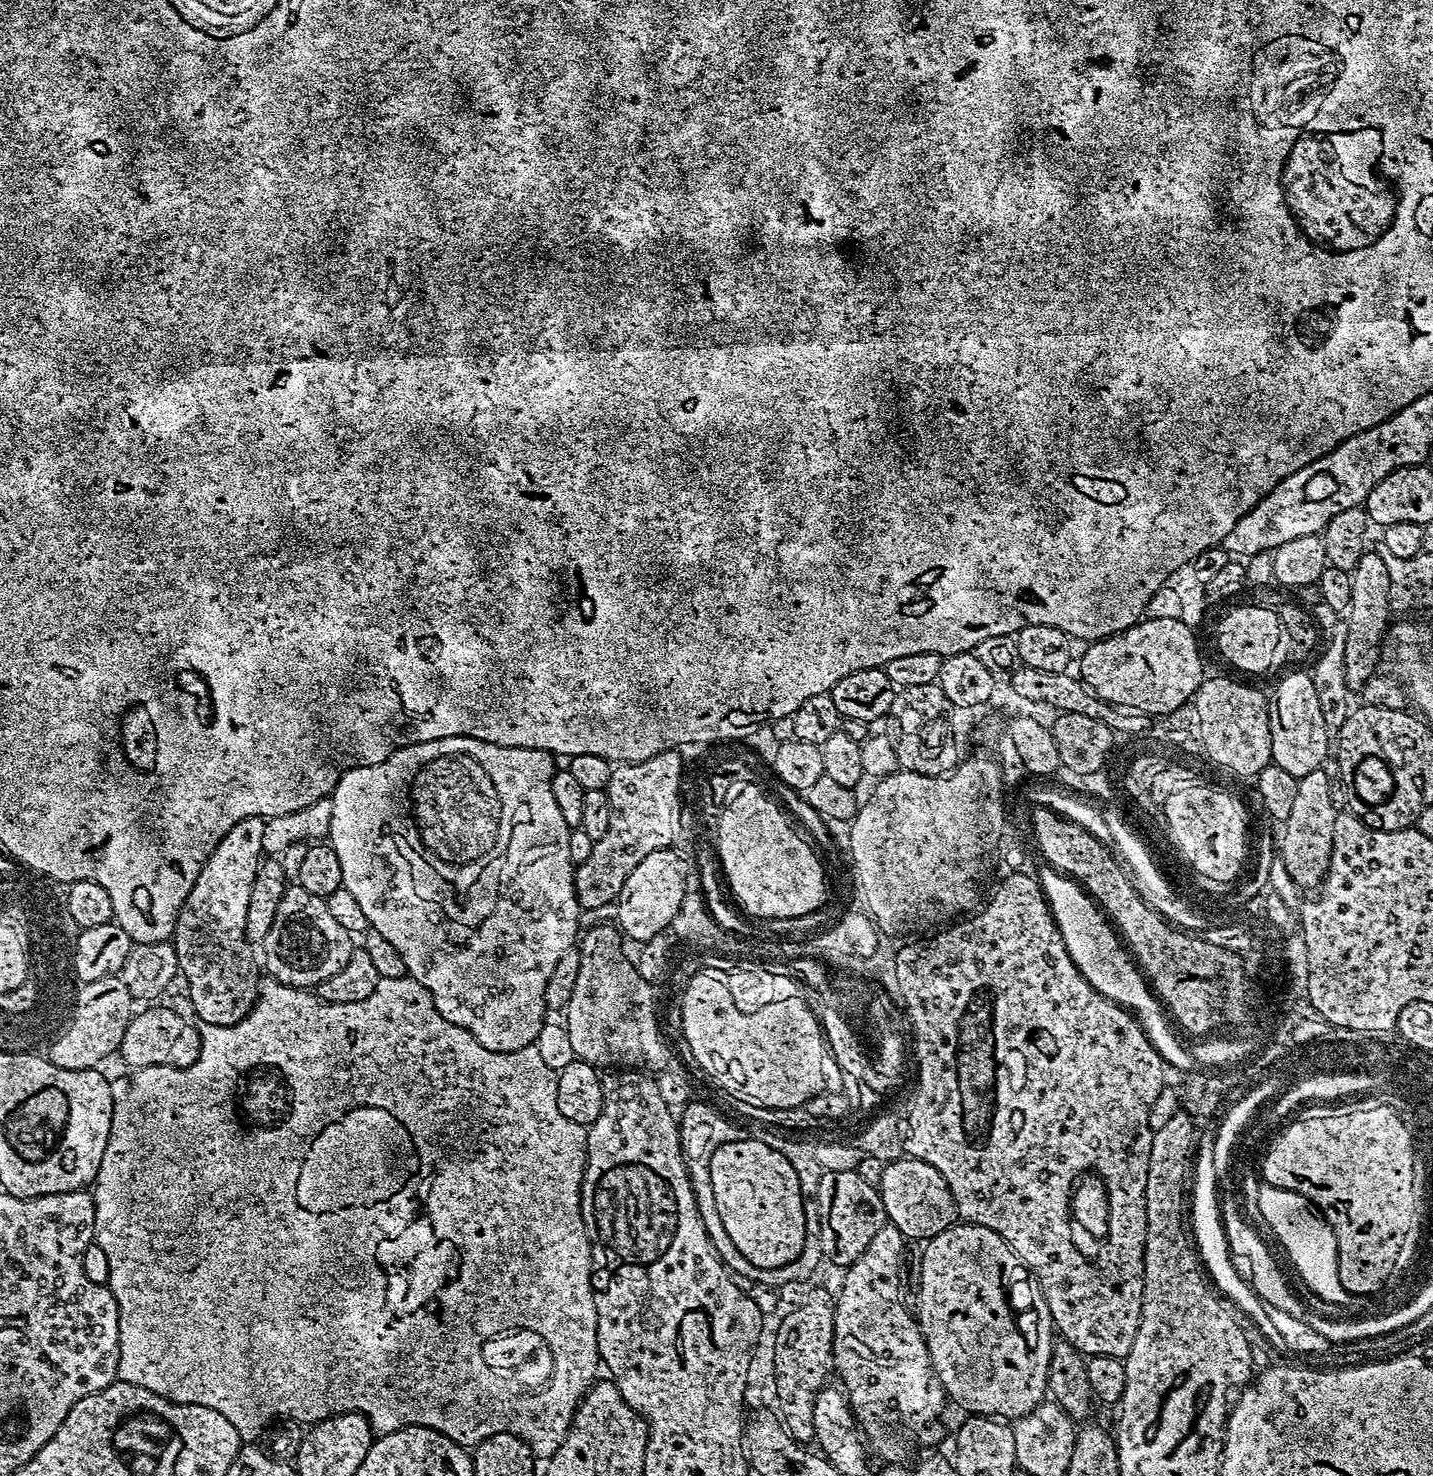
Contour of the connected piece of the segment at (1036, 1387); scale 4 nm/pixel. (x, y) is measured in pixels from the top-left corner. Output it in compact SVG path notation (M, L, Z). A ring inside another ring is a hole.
M957 1222L942 1234L935 1236L933 1240L927 1241L924 1244L924 1257L920 1267L918 1287L920 1287L920 1316L918 1312L920 1332L923 1334L928 1347L928 1357L932 1363L932 1368L936 1372L936 1377L942 1382L944 1391L950 1397L951 1403L953 1400L954 1403L961 1404L966 1410L965 1413L968 1414L995 1416L997 1418L1026 1416L1039 1404L1045 1403L1046 1397L1049 1395L1048 1371L1050 1370L1054 1343L1052 1315L1046 1306L1046 1298L1042 1294L1040 1283L1036 1280L1035 1275L1016 1257L1011 1246L997 1232L986 1226Z

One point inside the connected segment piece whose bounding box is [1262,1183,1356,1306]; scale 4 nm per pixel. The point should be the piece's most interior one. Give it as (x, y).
(1306, 1236)

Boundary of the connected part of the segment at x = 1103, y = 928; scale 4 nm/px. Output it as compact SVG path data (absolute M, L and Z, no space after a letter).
M1045 869L1037 871L1036 876L1072 960L1101 996L1134 1013L1147 1035L1156 1036L1156 1008L1158 1006L1154 1004L1158 998L1151 990L1141 969L1123 946L1119 935L1108 923L1099 905L1092 900L1081 885L1063 873L1057 872L1056 869Z

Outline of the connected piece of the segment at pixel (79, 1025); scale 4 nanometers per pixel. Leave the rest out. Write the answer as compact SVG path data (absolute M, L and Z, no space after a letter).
M119 975L81 983L77 990L76 1021L67 1036L46 1049L48 1060L54 1062L54 1066L62 1066L62 1070L99 1069L107 1056L115 1057L119 1053L122 1034L133 1015L132 995Z

